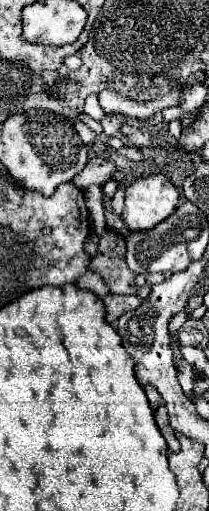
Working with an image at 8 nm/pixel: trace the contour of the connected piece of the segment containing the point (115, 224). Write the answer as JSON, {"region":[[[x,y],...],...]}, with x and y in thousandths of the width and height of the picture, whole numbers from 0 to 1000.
{"region":[[[498,387],[498,407],[507,407],[507,442],[517,442],[517,446],[536,446],[536,450],[555,450],[555,454],[565,454],[565,458],[584,458],[584,462],[622,458],[622,450],[603,450],[603,438],[584,434],[584,427],[545,419],[526,387]]]}

